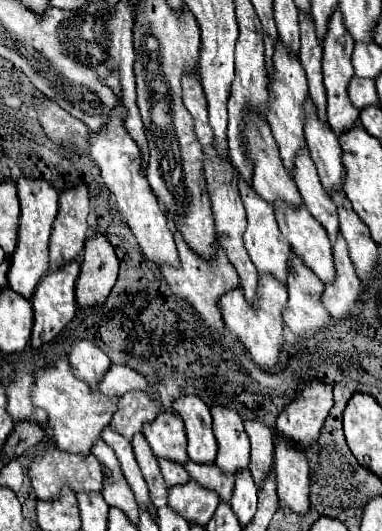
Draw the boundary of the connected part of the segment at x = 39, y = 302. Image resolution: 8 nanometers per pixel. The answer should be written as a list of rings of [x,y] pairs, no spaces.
[[[73,261],[73,263],[67,263],[63,265],[63,269],[55,269],[51,273],[47,273],[33,297],[31,297],[31,305],[33,305],[33,315],[35,315],[35,321],[33,321],[33,333],[31,333],[31,345],[37,349],[41,347],[45,341],[51,341],[53,337],[57,337],[57,333],[73,319],[75,315],[75,281],[77,281],[77,275],[79,275],[79,263]]]

